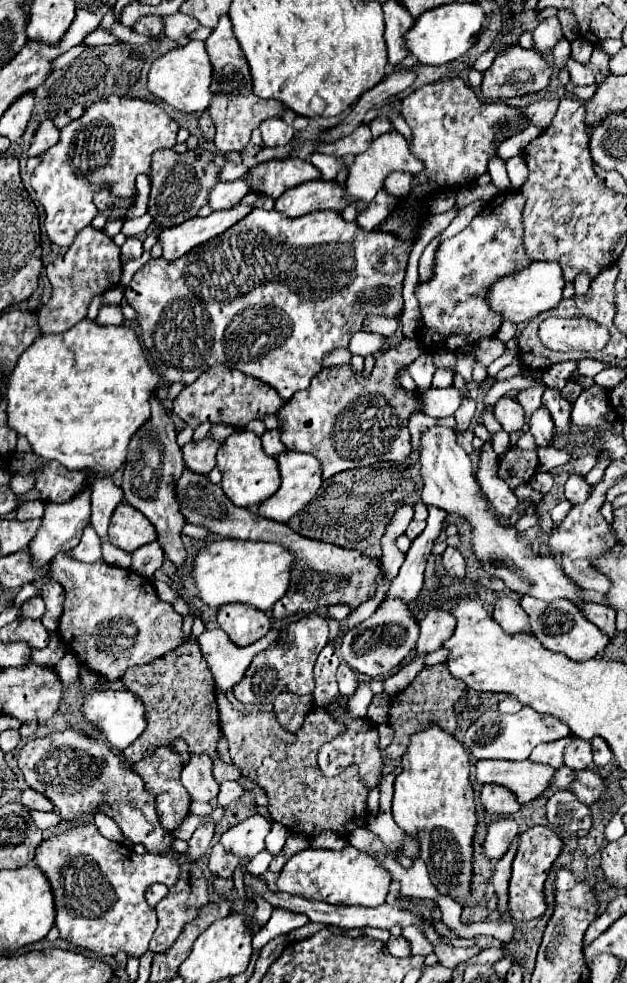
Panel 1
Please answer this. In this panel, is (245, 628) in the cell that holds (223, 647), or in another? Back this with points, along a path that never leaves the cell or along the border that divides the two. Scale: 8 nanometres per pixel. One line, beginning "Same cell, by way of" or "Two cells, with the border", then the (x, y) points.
Two cells, with the border (217, 626), (221, 627), (237, 646), (242, 647), (254, 644), (272, 628)

